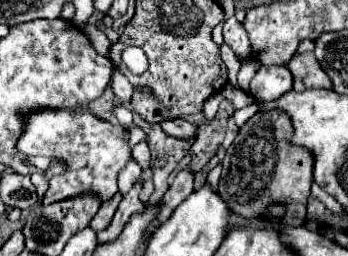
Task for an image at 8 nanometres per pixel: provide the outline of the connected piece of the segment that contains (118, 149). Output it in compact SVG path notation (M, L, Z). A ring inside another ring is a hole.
M89 106L79 110L31 110L23 116L23 134L17 140L17 150L27 156L55 156L65 158L69 164L63 178L49 182L43 196L43 204L51 204L73 198L85 192L97 192L103 200L109 200L117 192L117 174L131 158L131 148L127 144L127 132L123 126L109 124L97 118Z

